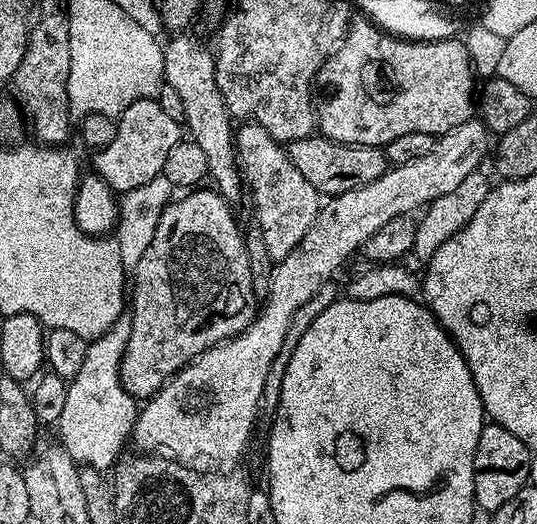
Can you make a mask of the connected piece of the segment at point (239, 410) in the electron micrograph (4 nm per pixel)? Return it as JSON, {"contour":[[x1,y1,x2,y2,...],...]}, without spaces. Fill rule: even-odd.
{"contour":[[472,117,467,119,457,129,438,136,433,150,426,157,416,157,414,161,405,161,388,166,387,172,377,181,369,181,369,185,359,187,349,193,332,195,320,206,319,215,309,225,309,233,301,237,301,241,283,259,274,264,272,273,272,287,266,299,262,300,253,322,239,335,226,339,215,347,201,353,191,363,185,364,175,375,164,383,160,391,156,391,150,399,138,408,138,415,133,430,133,442,143,453,158,453,170,457,180,463,199,465,202,459,212,459,215,463,235,463,247,451,251,443,251,434,255,431,255,418,261,414,260,403,265,377,273,359,284,344,285,333,288,332,290,318,297,309,309,298,313,297,317,289,325,281,329,281,336,274,334,272,350,257,358,252,377,229,381,229,393,217,411,215,426,208,437,197,445,197,445,193,457,189,465,177,469,177,484,165,483,158,488,158,489,148,492,146,493,136,484,125,482,119]]}

